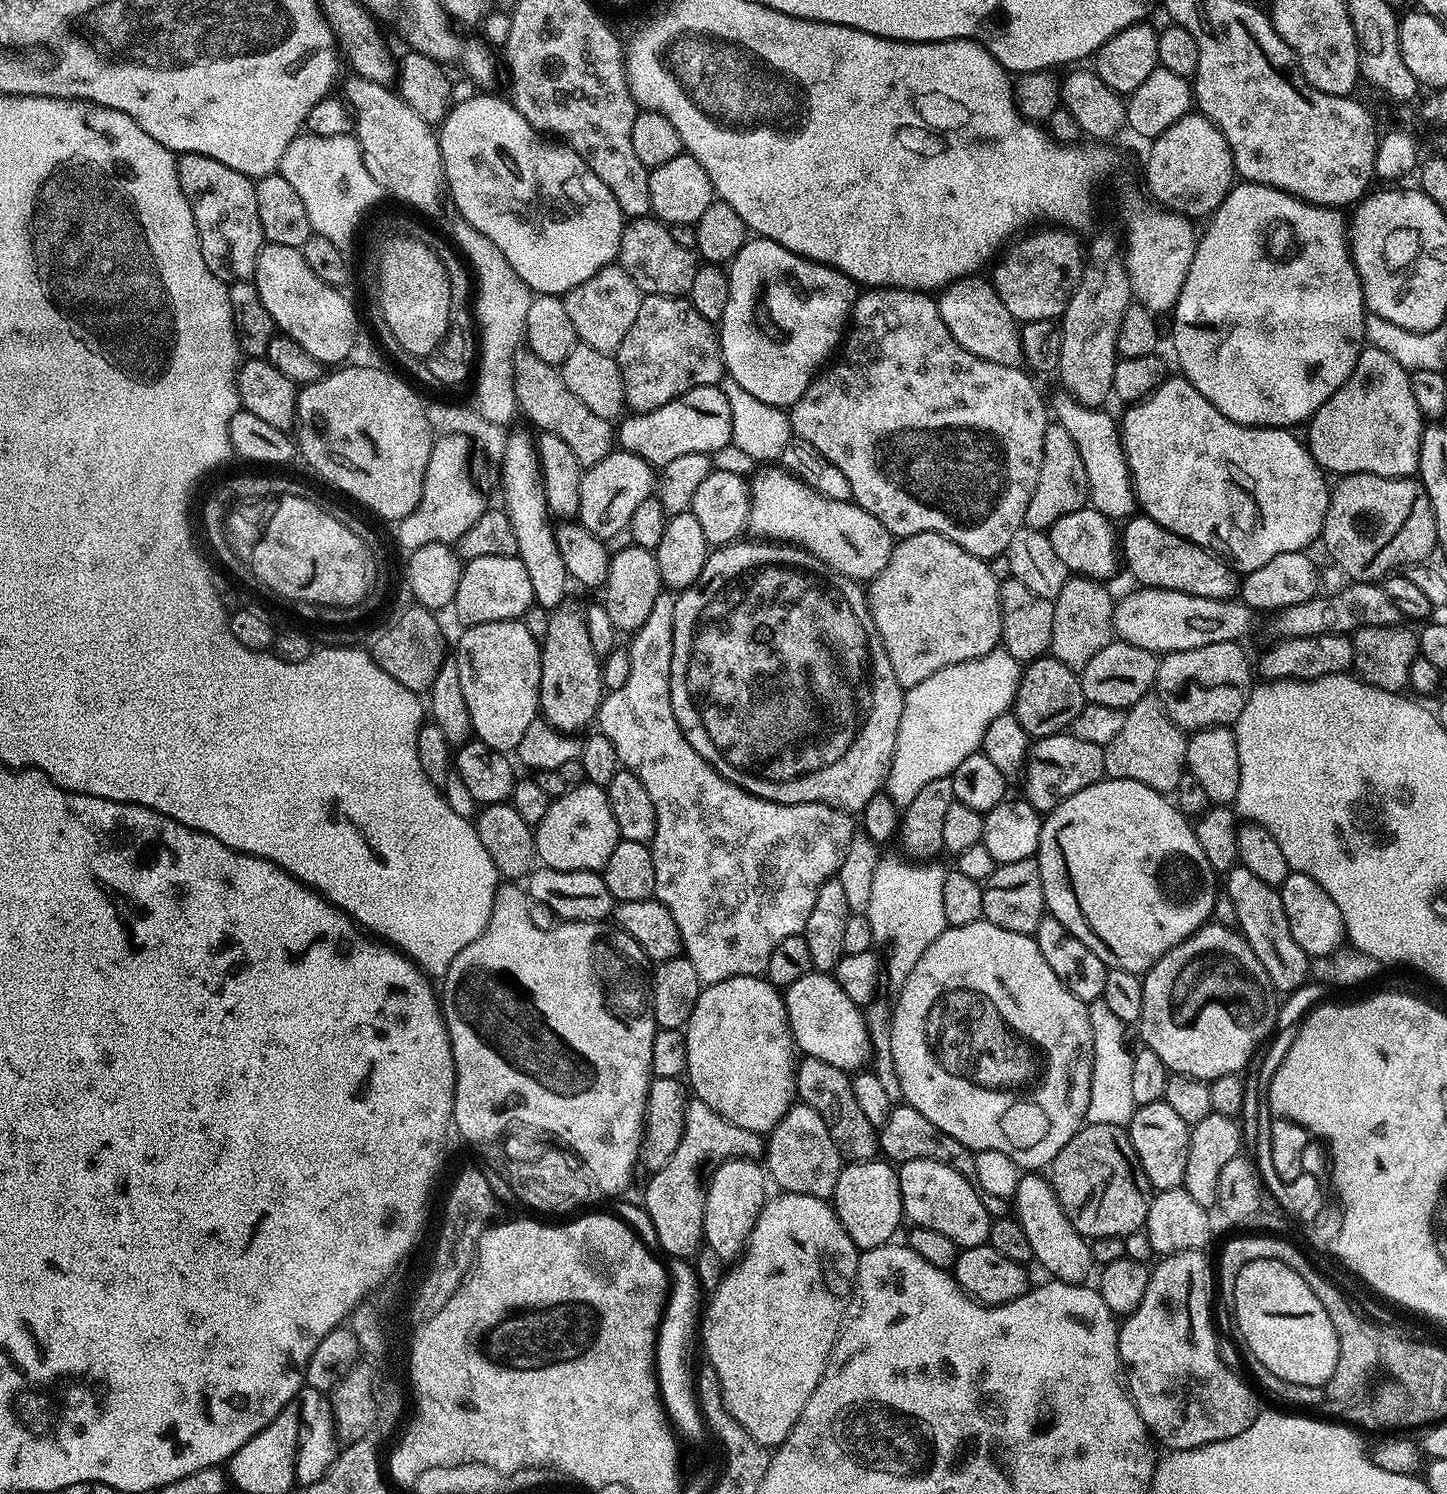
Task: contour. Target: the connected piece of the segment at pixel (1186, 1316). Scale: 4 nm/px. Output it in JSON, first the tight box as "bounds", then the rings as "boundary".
{"bounds":[1118,1251,1258,1450],"boundary":[[[1203,1251],[1198,1252],[1176,1252],[1173,1256],[1165,1256],[1159,1262],[1157,1268],[1151,1269],[1148,1285],[1146,1286],[1146,1294],[1142,1294],[1142,1302],[1133,1312],[1123,1317],[1122,1323],[1119,1325],[1118,1331],[1118,1354],[1122,1365],[1123,1375],[1126,1377],[1126,1387],[1129,1396],[1132,1397],[1134,1406],[1138,1410],[1138,1414],[1142,1418],[1142,1422],[1146,1425],[1149,1433],[1161,1445],[1165,1444],[1165,1449],[1179,1450],[1182,1448],[1201,1448],[1203,1444],[1213,1444],[1219,1440],[1226,1438],[1234,1438],[1238,1434],[1242,1434],[1242,1430],[1246,1430],[1246,1426],[1250,1426],[1254,1422],[1254,1418],[1258,1414],[1256,1408],[1256,1396],[1224,1365],[1224,1360],[1220,1357],[1220,1352],[1216,1349],[1216,1332],[1214,1327],[1214,1316],[1212,1320],[1212,1288],[1214,1292],[1214,1268],[1208,1265],[1208,1260],[1204,1257]]]}

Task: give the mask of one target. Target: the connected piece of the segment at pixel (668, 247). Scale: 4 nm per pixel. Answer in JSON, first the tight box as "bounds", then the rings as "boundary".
{"bounds":[618,215,698,297],"boundary":[[[646,215],[629,219],[625,223],[618,264],[626,270],[626,274],[630,274],[630,278],[634,278],[641,293],[687,297],[690,286],[694,286],[698,256],[693,249],[680,245],[671,236],[669,225]]]}

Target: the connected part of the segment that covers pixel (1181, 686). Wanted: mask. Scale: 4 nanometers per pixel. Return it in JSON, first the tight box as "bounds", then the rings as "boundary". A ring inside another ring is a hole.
{"bounds":[1155,642,1254,730],"boundary":[[[1236,642],[1167,653],[1156,665],[1155,691],[1169,719],[1183,730],[1235,725],[1254,687],[1254,664]]]}

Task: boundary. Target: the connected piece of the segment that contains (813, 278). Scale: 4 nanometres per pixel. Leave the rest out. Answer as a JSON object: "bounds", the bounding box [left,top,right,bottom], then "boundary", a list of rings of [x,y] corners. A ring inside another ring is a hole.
{"bounds":[718,238,858,410],"boundary":[[[749,238],[742,246],[740,256],[744,260],[741,272],[739,263],[727,265],[730,298],[726,298],[726,310],[718,321],[724,366],[727,375],[732,376],[738,386],[758,398],[759,402],[788,410],[798,402],[798,398],[802,398],[802,394],[806,394],[812,381],[829,363],[828,355],[836,347],[836,351],[841,347],[846,336],[846,325],[856,304],[858,285],[837,268],[820,264],[817,260],[807,260],[773,240],[757,242]]]}

